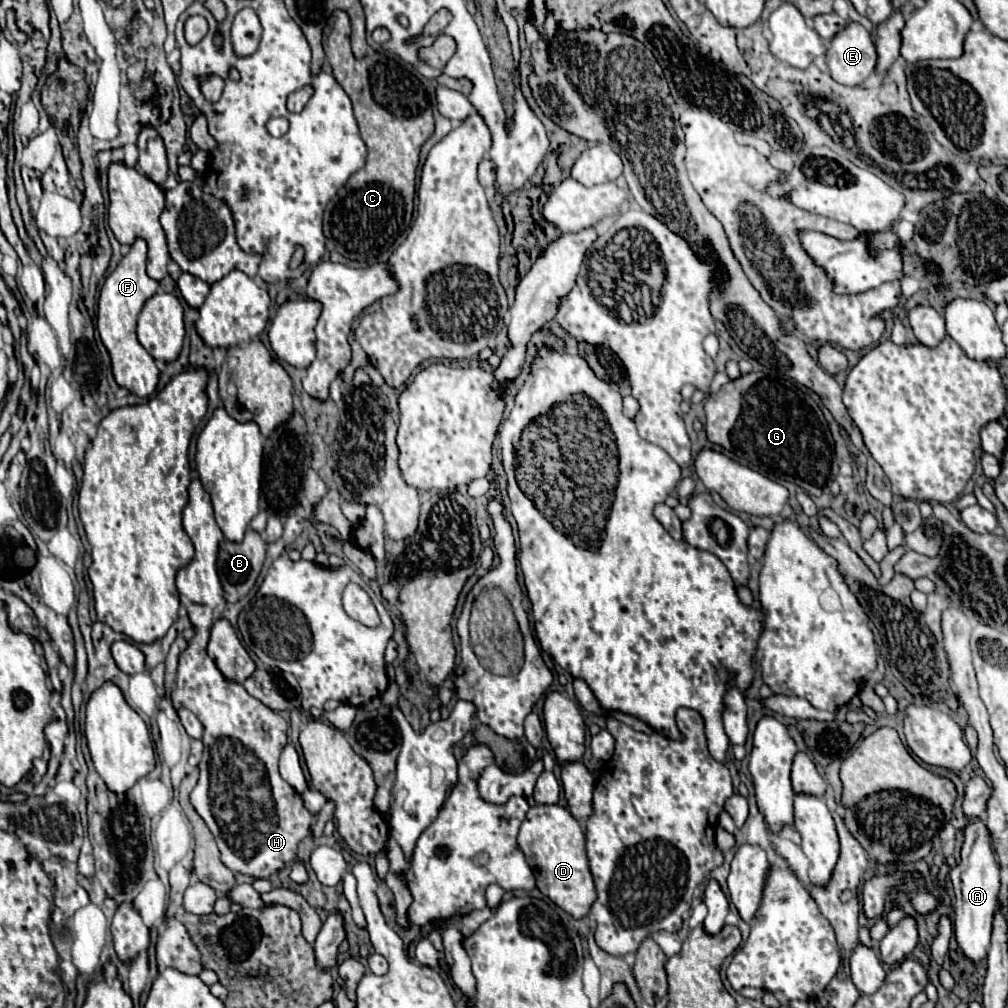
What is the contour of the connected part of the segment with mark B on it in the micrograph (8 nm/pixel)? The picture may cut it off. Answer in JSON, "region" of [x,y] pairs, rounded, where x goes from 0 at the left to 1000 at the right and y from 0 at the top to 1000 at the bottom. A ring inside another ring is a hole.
{"region":[[[246,525],[240,539],[222,535],[216,545],[216,572],[226,598],[244,592],[252,582],[264,551],[264,537],[258,529]]]}

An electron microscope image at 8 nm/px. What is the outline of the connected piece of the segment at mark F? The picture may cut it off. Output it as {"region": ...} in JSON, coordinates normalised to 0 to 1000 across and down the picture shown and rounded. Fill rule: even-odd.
{"region":[[[135,237],[129,245],[127,253],[121,255],[117,265],[105,275],[99,297],[97,297],[97,330],[101,340],[105,342],[109,356],[111,356],[111,368],[117,382],[129,386],[137,394],[147,394],[155,388],[157,382],[157,364],[153,362],[153,354],[137,340],[135,332],[135,316],[137,311],[147,295],[151,295],[157,289],[157,279],[147,275],[145,271],[145,239]]]}

